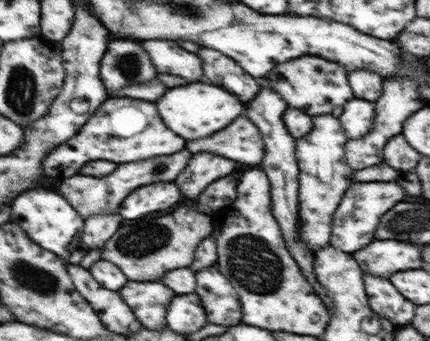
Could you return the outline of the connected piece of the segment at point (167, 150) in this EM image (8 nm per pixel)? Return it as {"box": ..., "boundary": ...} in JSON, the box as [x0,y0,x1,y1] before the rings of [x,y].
{"box":[43,97,185,179],"boundary":[[[109,97],[107,102],[99,106],[99,110],[95,110],[91,118],[87,118],[79,134],[55,146],[55,150],[51,150],[47,158],[43,158],[45,160],[43,172],[45,176],[66,179],[77,175],[77,172],[89,160],[111,160],[117,164],[125,164],[125,162],[139,162],[153,156],[175,154],[183,148],[185,148],[185,140],[181,140],[177,134],[165,128],[157,112],[157,106],[153,102]]]}

